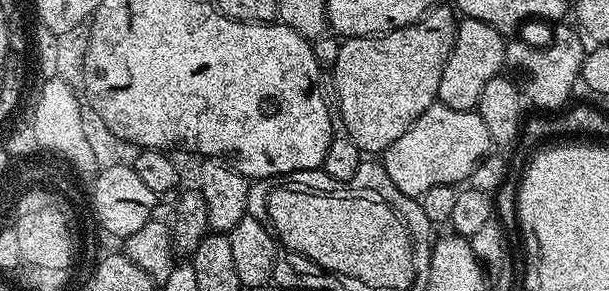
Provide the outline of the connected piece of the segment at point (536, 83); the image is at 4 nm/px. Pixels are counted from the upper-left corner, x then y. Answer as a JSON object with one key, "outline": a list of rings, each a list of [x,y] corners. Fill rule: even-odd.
{"outline":[[[572,24],[561,25],[553,33],[553,42],[550,43],[546,49],[532,49],[529,45],[524,45],[521,41],[510,40],[505,47],[506,62],[513,63],[517,61],[519,68],[525,72],[525,85],[523,81],[523,97],[530,106],[538,105],[538,110],[541,111],[556,111],[558,109],[566,108],[570,104],[571,98],[569,96],[573,93],[573,88],[579,85],[579,78],[581,75],[581,68],[585,62],[585,52],[587,49],[586,42],[583,40],[582,34],[578,32]]]}

